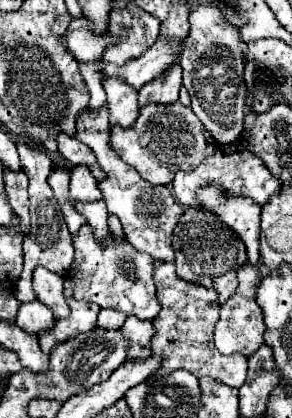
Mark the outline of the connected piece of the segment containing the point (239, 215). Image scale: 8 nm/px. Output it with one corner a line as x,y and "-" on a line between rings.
209,183
203,185
197,191
197,203
201,211
209,211
213,215
219,215
231,229
237,231
237,235
243,239
249,255
249,263
257,265
259,261
259,213
261,207
249,199
249,197
233,197
225,193
225,189

